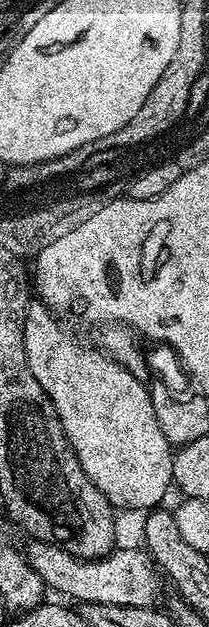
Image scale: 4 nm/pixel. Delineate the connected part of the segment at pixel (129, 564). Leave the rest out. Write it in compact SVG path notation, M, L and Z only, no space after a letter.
M29 539L26 542L23 552L27 563L35 567L35 575L39 575L50 590L58 589L63 596L74 597L74 602L115 603L119 607L153 607L158 604L163 577L144 548L117 547L105 557L84 561L49 541Z

